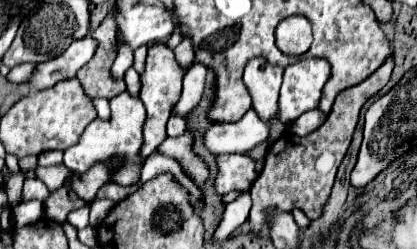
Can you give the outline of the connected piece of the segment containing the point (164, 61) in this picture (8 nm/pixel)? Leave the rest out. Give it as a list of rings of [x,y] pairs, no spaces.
[[[156,43],[148,49],[148,59],[146,59],[146,71],[140,75],[142,81],[142,89],[140,89],[140,99],[146,101],[146,125],[144,125],[144,147],[142,147],[142,155],[148,157],[162,141],[166,135],[166,121],[170,117],[170,109],[172,105],[176,105],[180,91],[182,91],[182,67],[176,63],[172,49],[168,49],[166,45],[156,47]]]

